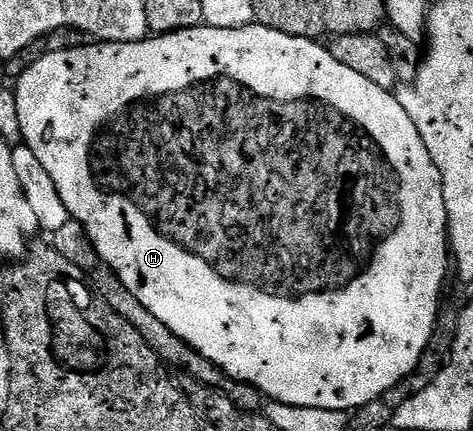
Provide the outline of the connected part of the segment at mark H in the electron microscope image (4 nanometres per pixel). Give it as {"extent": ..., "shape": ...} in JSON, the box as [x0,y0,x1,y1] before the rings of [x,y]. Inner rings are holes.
{"extent":[16,24,451,412],"shape":[[[204,24],[175,32],[174,34],[158,34],[145,38],[141,42],[102,42],[86,44],[78,50],[64,50],[43,56],[27,72],[16,79],[17,86],[17,126],[21,129],[24,145],[35,152],[36,158],[47,168],[55,189],[67,204],[70,219],[79,224],[89,234],[97,249],[97,257],[110,270],[115,270],[121,282],[151,312],[151,316],[163,320],[167,328],[175,336],[179,336],[191,348],[195,348],[209,362],[220,366],[223,373],[237,382],[251,384],[260,390],[266,399],[281,402],[283,405],[302,406],[354,412],[363,404],[383,396],[393,385],[399,384],[408,374],[411,374],[419,358],[431,340],[433,329],[437,324],[437,314],[441,296],[441,285],[445,282],[445,273],[451,270],[451,247],[449,244],[449,217],[443,200],[443,180],[439,176],[439,168],[435,168],[435,160],[431,160],[431,152],[427,152],[427,144],[423,144],[423,136],[419,136],[419,128],[407,116],[400,97],[393,90],[379,88],[379,84],[371,84],[364,76],[359,76],[347,64],[339,64],[335,56],[320,41],[311,38],[292,38],[278,30],[272,30],[260,24],[244,26],[243,28],[211,28]]]}

